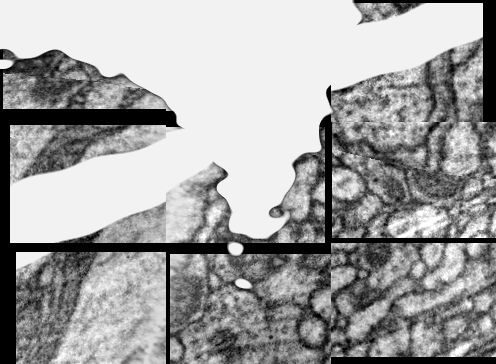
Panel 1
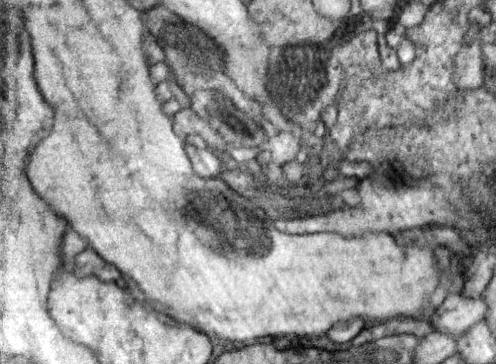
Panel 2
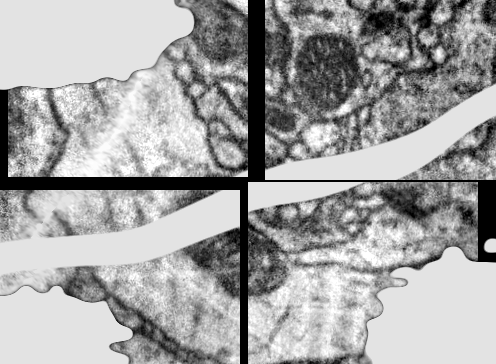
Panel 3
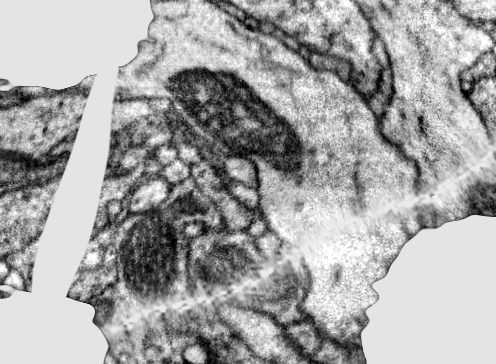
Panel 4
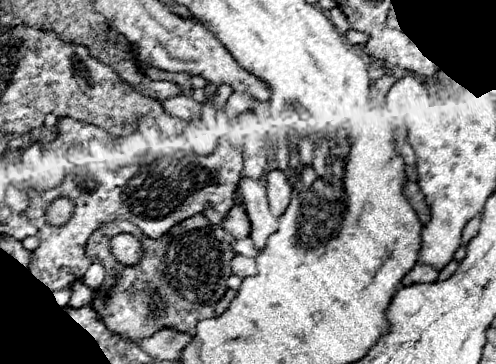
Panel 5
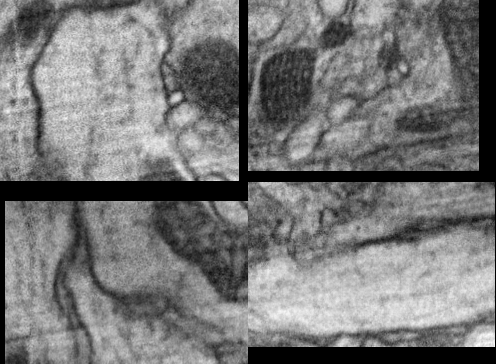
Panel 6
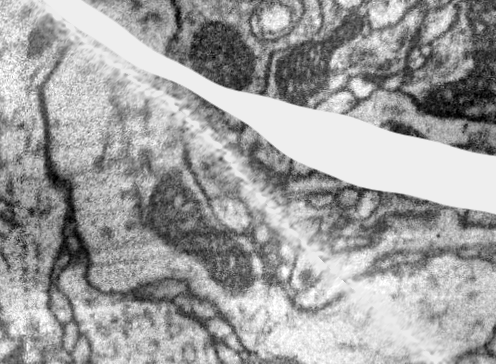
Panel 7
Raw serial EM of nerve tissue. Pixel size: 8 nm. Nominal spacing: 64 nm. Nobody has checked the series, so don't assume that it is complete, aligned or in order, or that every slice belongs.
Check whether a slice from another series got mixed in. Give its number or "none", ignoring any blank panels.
1

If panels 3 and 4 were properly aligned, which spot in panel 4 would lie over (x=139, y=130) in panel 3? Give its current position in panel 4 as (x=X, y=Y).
(x=326, y=197)

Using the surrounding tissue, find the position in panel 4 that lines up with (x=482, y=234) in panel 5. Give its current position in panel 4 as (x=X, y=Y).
(x=385, y=37)

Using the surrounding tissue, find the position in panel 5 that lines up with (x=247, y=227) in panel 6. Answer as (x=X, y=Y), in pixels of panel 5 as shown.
(x=282, y=167)

